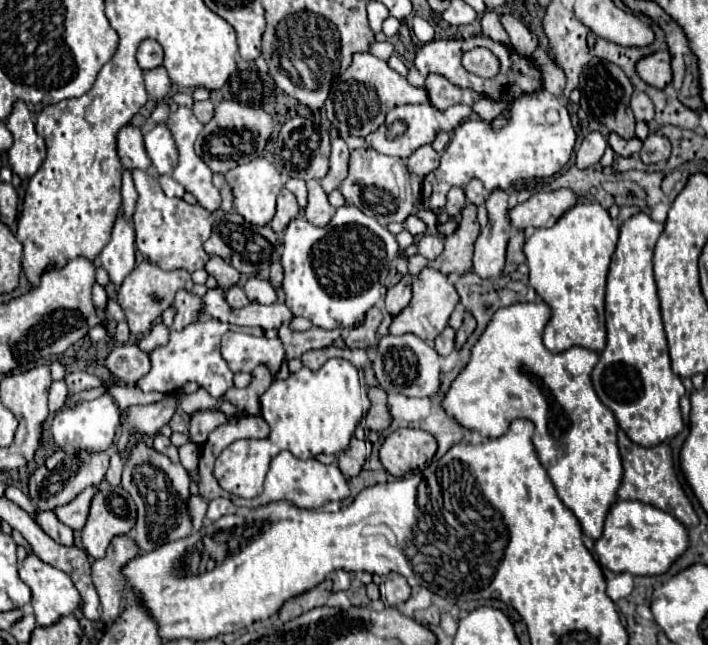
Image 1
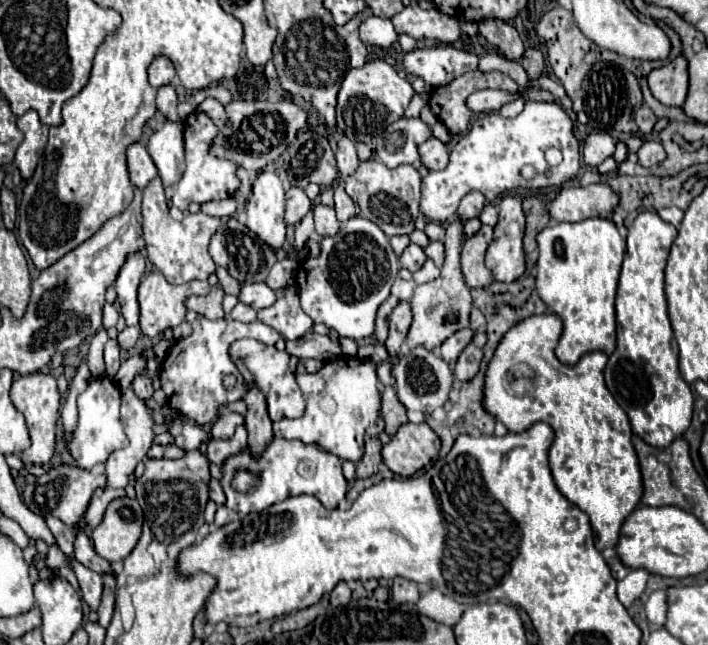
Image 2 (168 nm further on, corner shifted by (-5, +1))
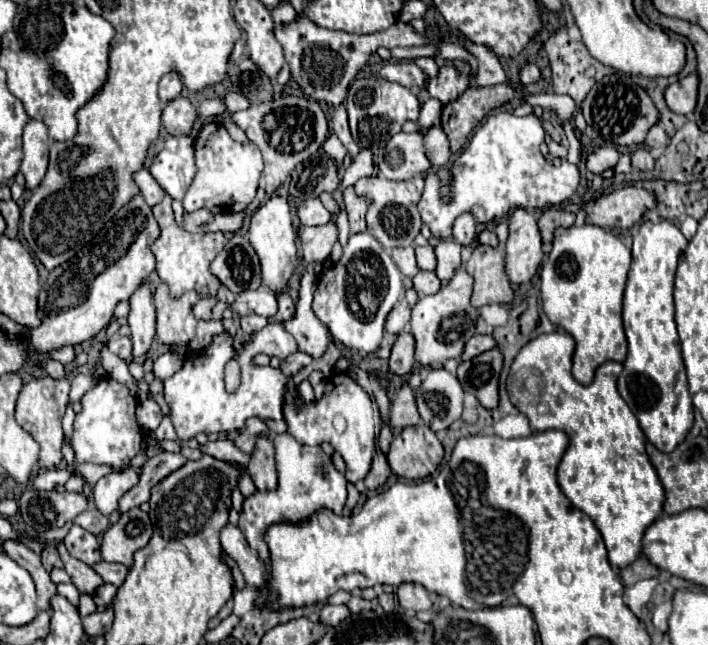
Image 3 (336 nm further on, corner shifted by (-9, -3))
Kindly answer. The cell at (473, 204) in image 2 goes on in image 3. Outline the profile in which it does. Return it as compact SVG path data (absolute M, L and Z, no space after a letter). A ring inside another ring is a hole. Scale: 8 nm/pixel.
M460 216L454 224L454 232L452 238L456 242L460 242L462 246L470 246L472 240L476 236L476 222L472 220L472 216Z

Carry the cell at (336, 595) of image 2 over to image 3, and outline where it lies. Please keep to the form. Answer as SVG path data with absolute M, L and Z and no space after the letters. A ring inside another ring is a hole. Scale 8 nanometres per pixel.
M324 604L322 610L320 610L320 622L322 622L324 626L334 628L334 626L338 626L348 614L350 614L350 610L348 610L344 604L342 604L342 606L336 606L336 604Z

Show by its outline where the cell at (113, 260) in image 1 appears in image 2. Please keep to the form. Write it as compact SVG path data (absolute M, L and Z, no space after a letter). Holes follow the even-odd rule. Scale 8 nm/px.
M134 252L128 254L126 262L122 264L118 278L114 282L114 288L118 292L118 302L120 302L120 312L126 318L128 326L138 324L138 304L136 304L136 288L140 284L140 278L144 274L144 266L146 260L142 256L142 252Z

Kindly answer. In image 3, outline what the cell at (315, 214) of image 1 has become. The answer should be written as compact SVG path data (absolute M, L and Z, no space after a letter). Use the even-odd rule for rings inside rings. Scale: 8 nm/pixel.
M324 224L324 226L312 226L300 228L300 242L302 242L302 258L304 262L324 262L328 260L332 246L336 242L336 226Z

